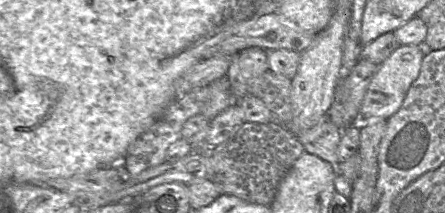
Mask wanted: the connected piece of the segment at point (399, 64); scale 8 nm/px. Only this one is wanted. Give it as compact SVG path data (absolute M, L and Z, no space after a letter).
M422 44L400 45L380 65L370 81L360 107L360 121L388 120L401 107L412 83L417 79L426 52Z

